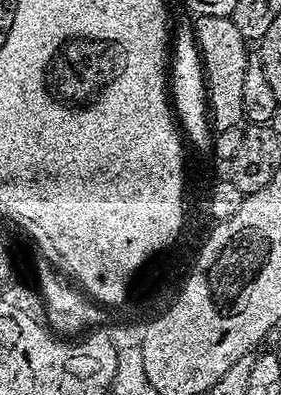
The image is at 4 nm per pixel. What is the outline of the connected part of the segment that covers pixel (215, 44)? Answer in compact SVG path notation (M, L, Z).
M199 16L195 19L194 27L196 43L204 66L204 78L207 82L207 109L210 111L211 125L217 131L237 129L245 121L242 83L246 77L250 57L250 51L247 50L249 47L242 32L234 28L231 17Z

